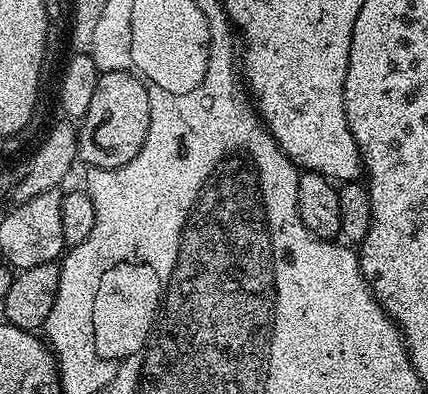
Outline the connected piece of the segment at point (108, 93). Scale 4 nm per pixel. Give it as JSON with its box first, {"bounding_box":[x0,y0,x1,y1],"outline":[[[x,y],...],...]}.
{"bounding_box":[77,70,151,172],"outline":[[[124,70],[102,71],[95,86],[95,92],[87,112],[81,119],[77,132],[78,159],[85,162],[90,169],[110,170],[114,172],[119,167],[135,159],[137,152],[144,146],[145,136],[148,135],[151,109],[149,108],[149,94],[147,86],[135,74],[127,73]]]}

